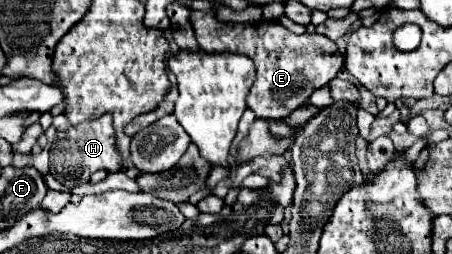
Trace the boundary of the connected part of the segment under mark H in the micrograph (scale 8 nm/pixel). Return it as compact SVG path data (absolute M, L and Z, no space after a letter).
M103 115L97 119L89 119L67 133L67 147L53 147L51 155L51 175L65 187L75 187L89 181L89 175L99 169L107 169L111 173L121 169L121 157L115 149L115 131L113 131L113 117Z

